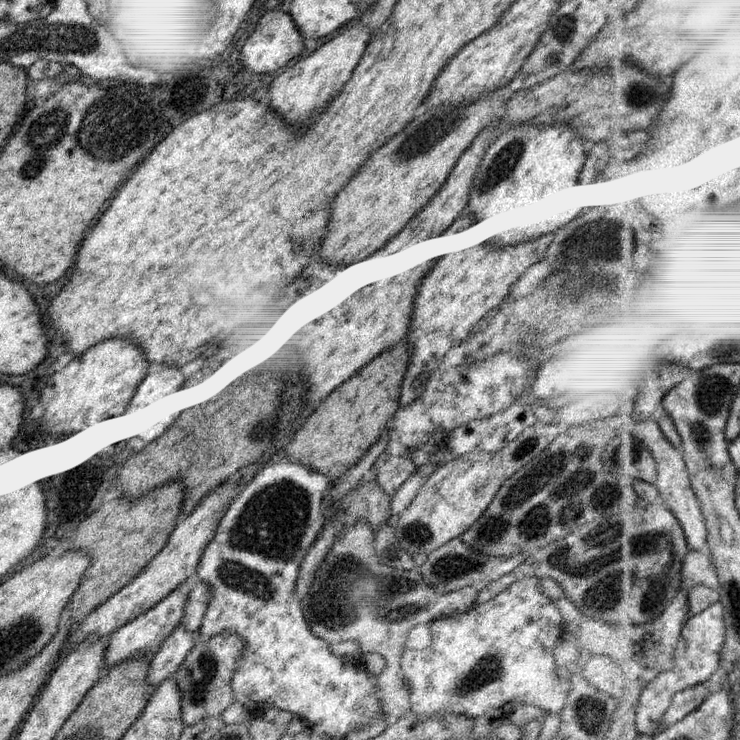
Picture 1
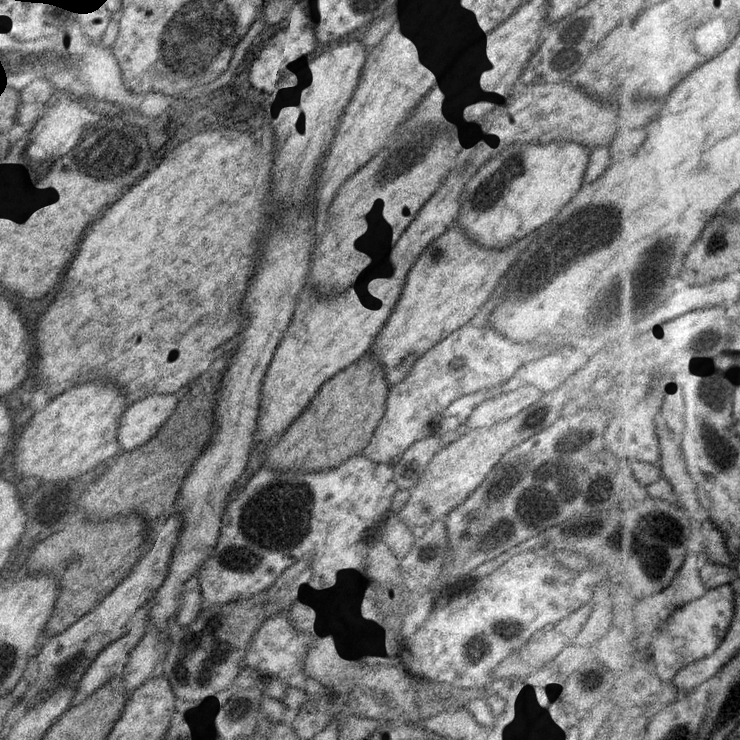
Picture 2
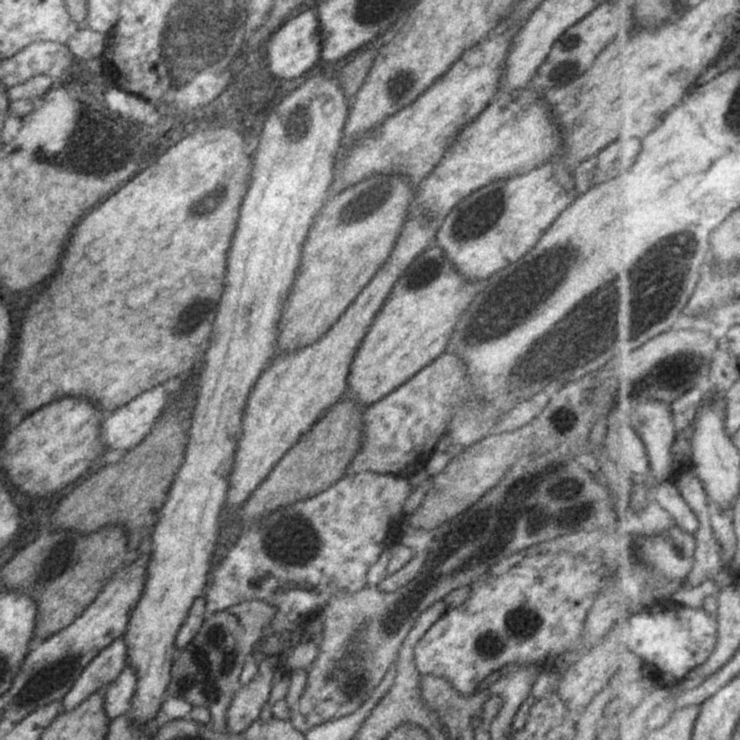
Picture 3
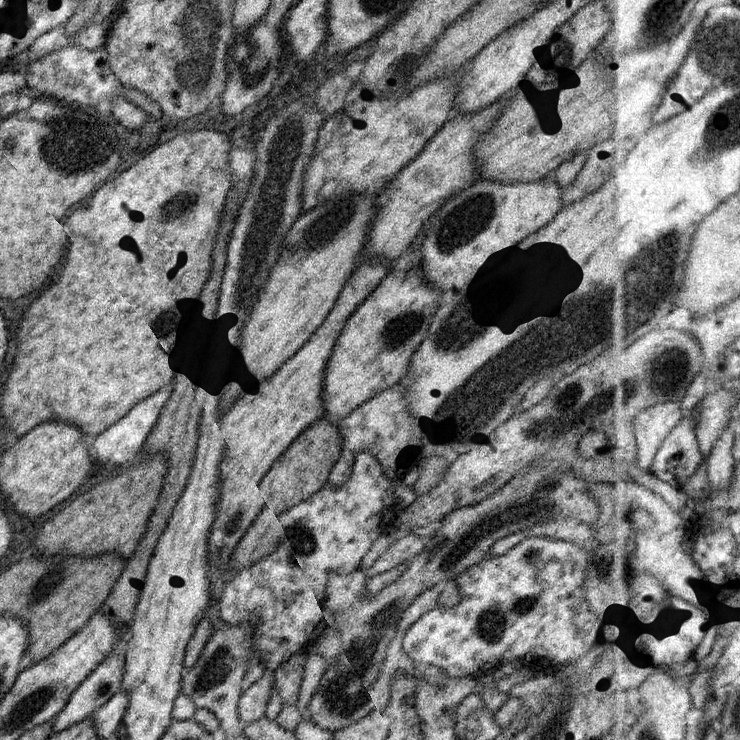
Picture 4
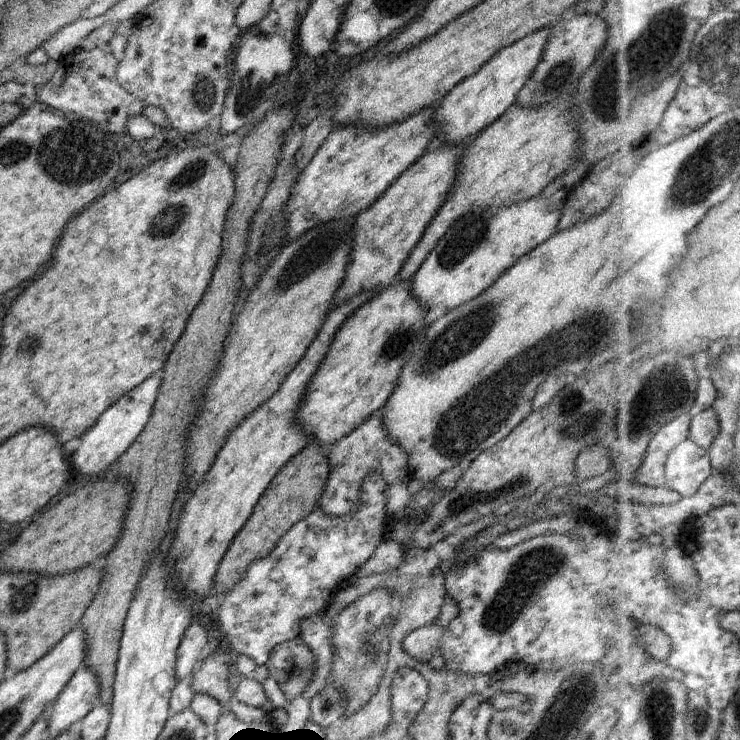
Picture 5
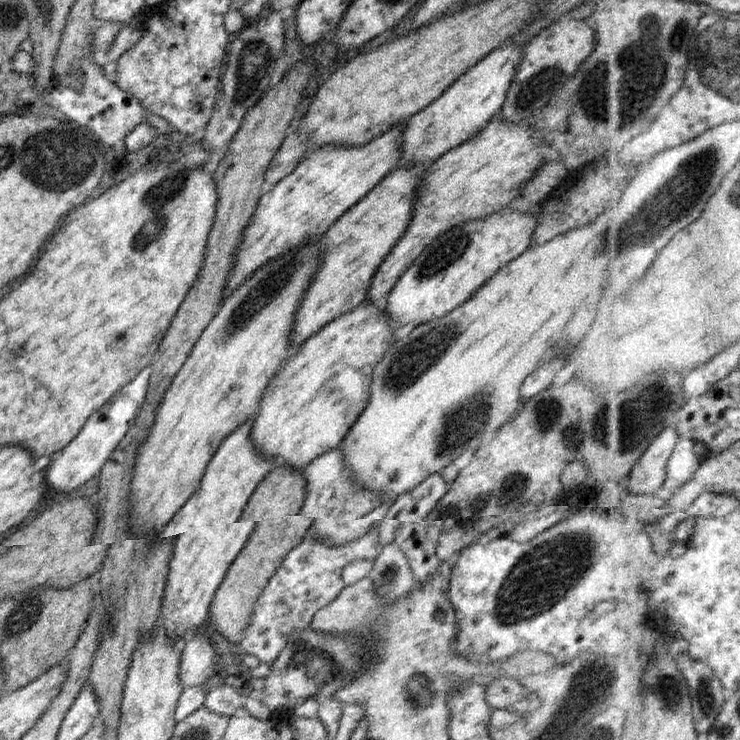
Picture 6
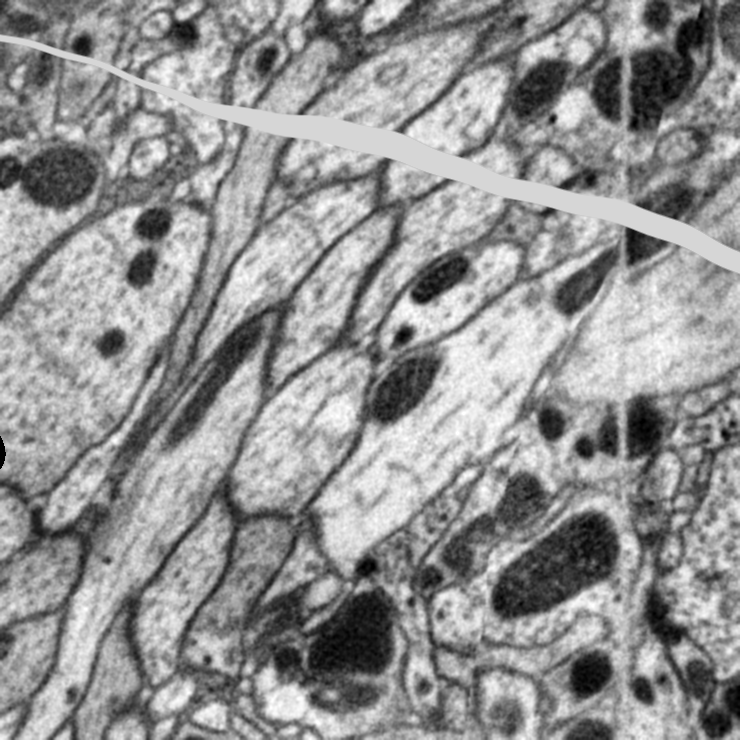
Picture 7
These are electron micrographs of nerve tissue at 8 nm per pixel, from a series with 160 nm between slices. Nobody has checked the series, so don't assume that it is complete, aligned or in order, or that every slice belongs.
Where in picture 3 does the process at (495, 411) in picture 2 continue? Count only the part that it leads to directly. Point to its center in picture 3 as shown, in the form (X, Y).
(522, 414)

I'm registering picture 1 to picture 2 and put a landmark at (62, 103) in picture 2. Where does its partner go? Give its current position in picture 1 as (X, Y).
(62, 85)

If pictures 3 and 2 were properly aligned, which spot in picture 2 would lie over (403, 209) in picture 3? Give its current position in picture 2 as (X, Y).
(406, 198)

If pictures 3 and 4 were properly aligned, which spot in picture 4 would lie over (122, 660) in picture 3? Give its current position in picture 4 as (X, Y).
(127, 668)

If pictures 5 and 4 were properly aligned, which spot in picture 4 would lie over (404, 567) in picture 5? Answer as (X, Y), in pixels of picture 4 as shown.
(399, 559)

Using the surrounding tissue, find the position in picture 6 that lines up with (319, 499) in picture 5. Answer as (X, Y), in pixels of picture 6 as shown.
(309, 499)

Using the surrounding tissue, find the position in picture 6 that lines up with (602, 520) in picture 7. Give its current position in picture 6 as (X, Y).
(613, 518)

